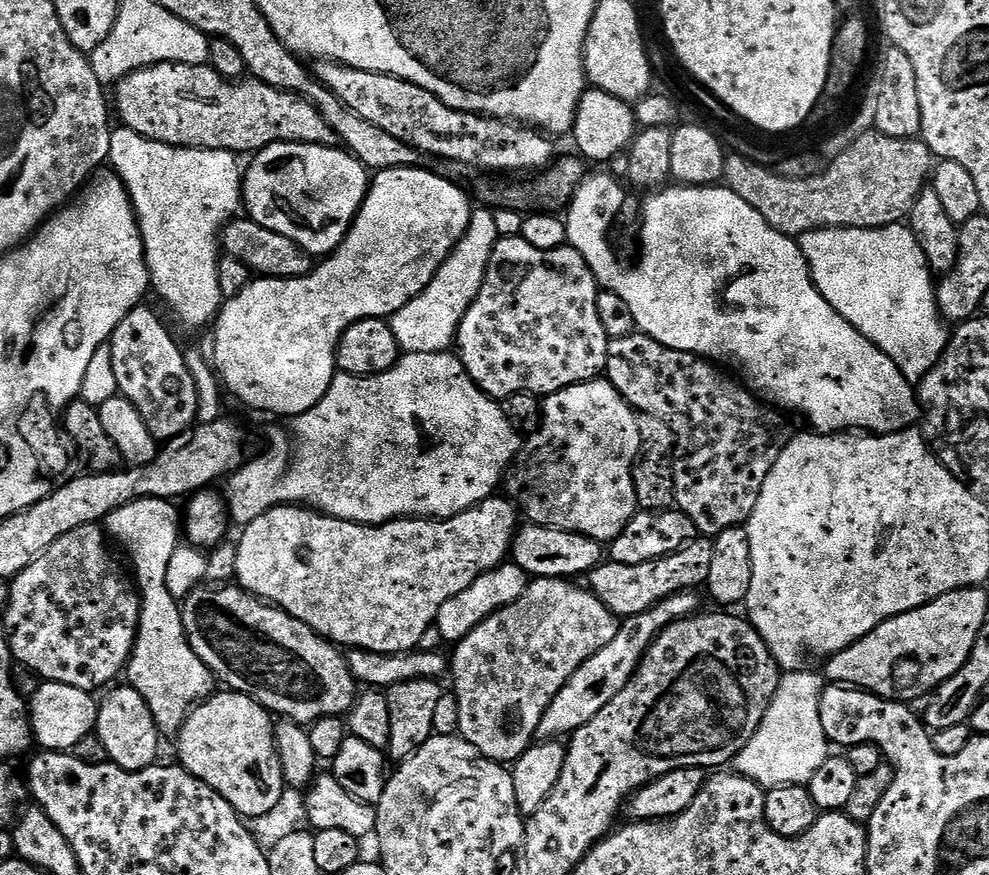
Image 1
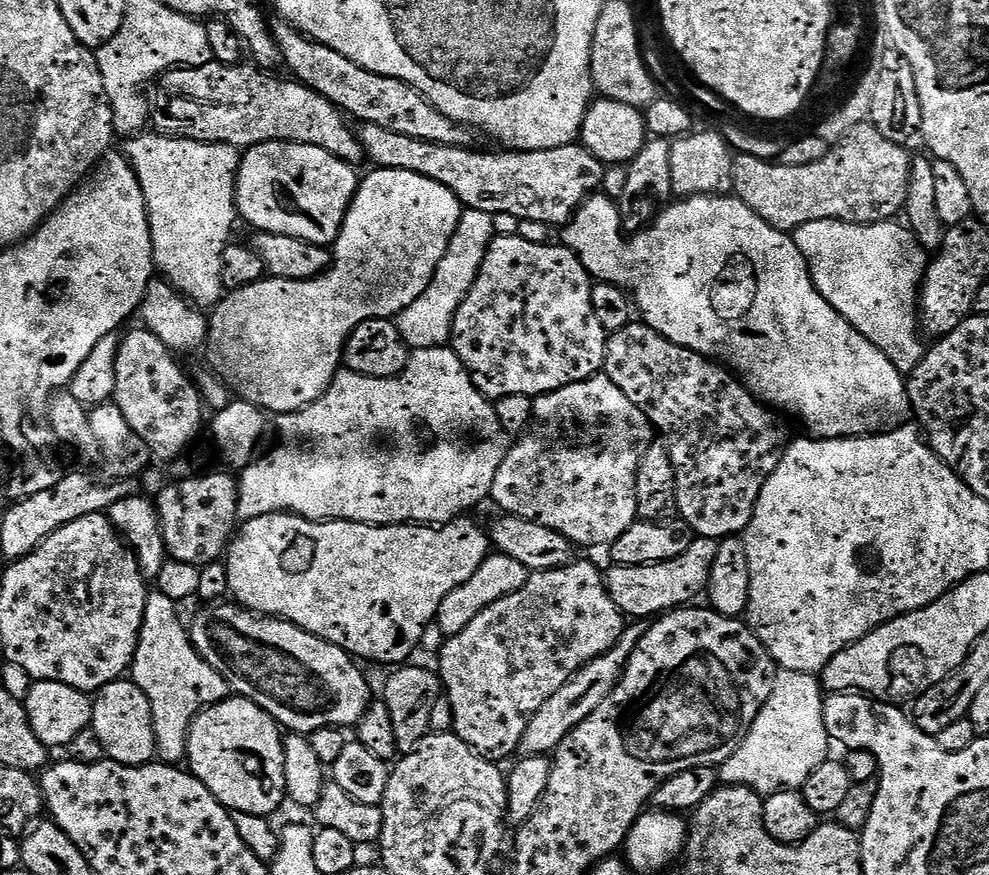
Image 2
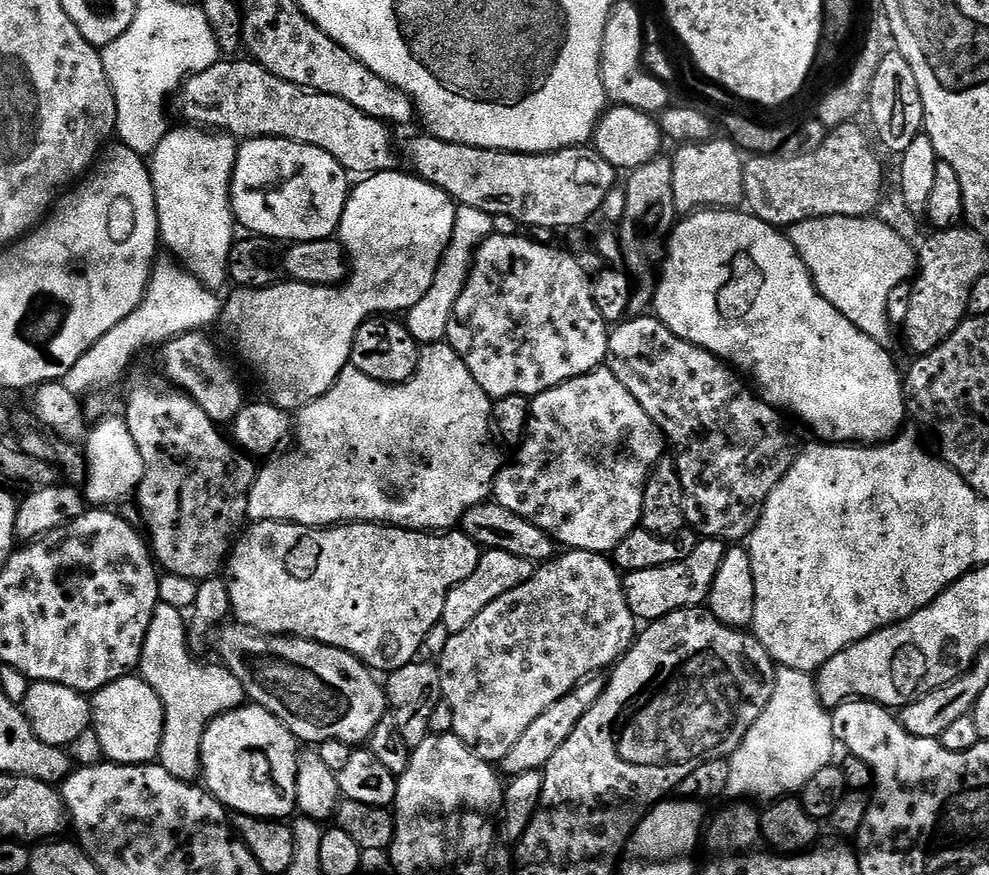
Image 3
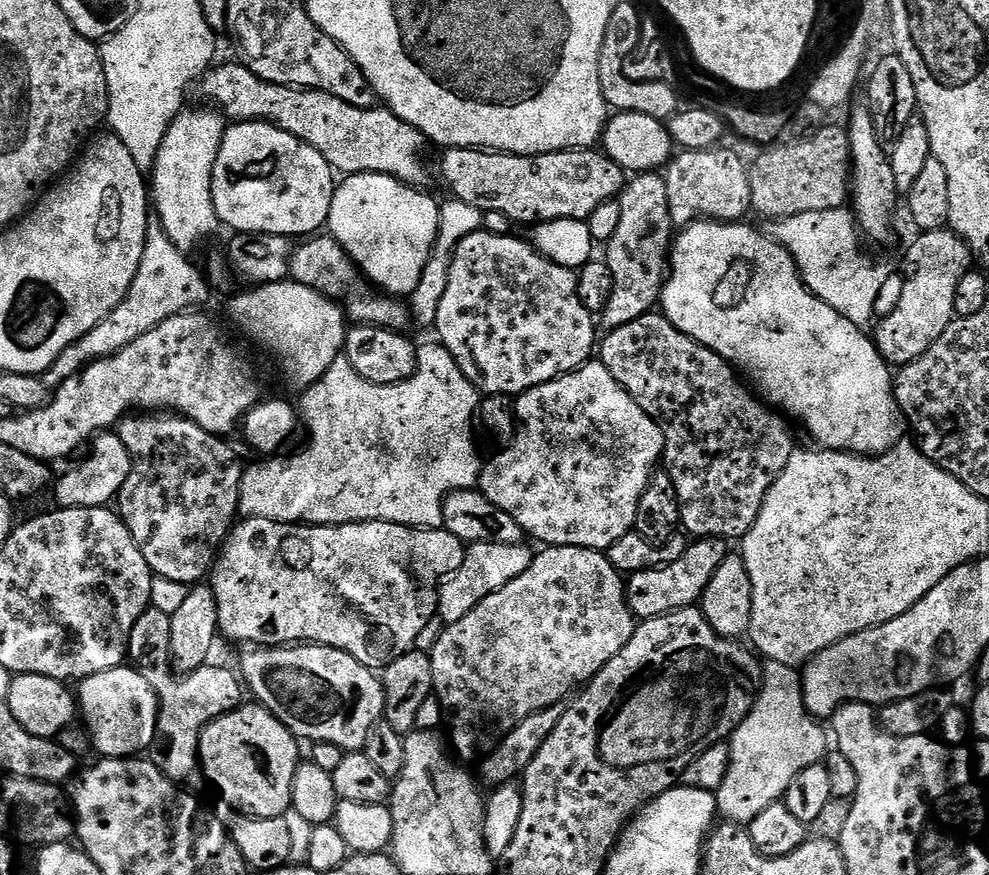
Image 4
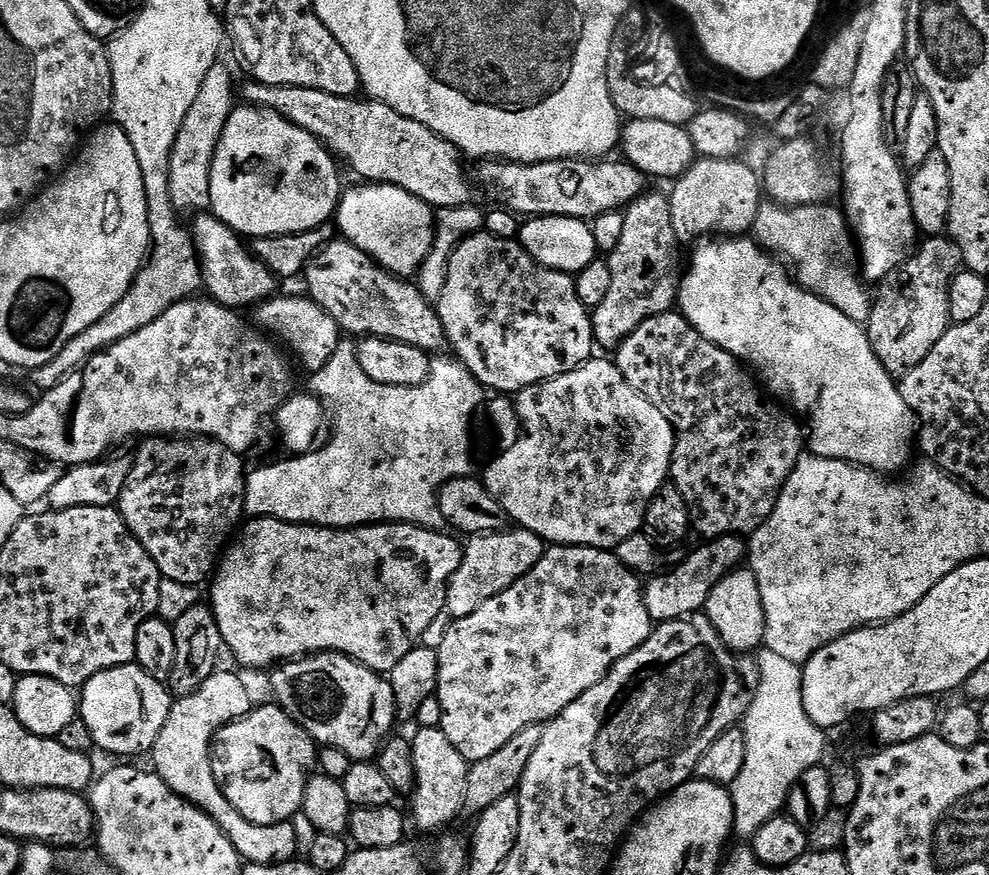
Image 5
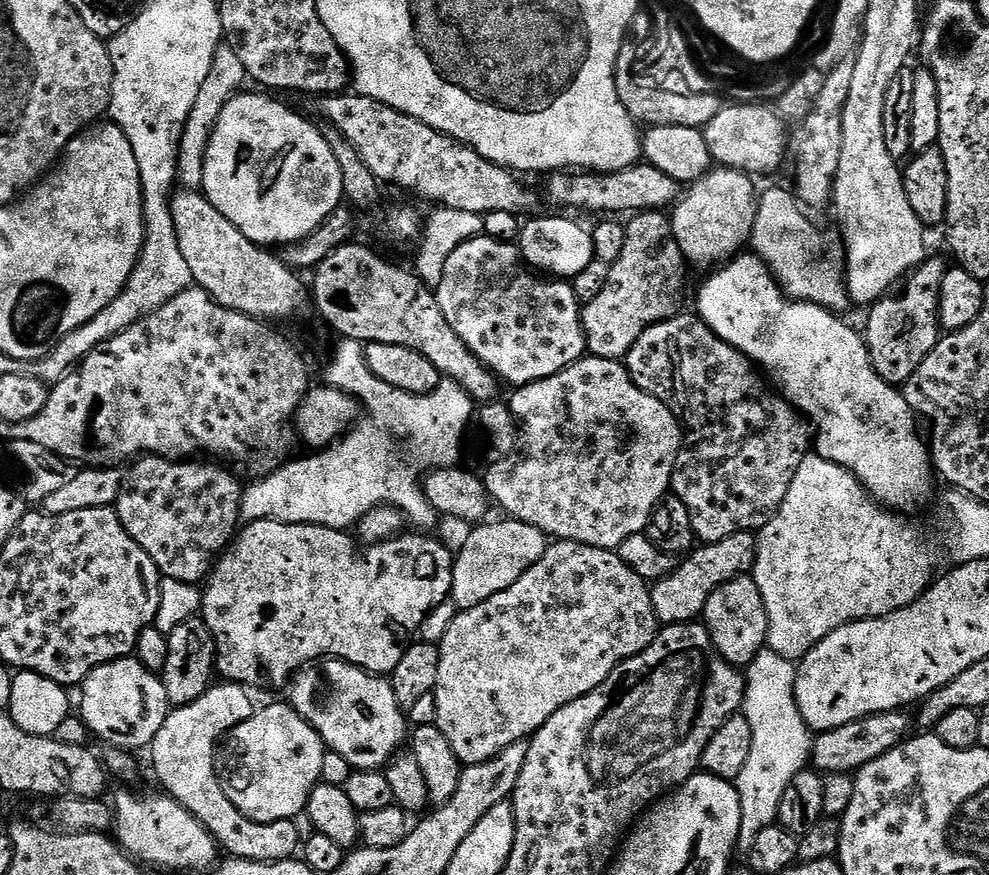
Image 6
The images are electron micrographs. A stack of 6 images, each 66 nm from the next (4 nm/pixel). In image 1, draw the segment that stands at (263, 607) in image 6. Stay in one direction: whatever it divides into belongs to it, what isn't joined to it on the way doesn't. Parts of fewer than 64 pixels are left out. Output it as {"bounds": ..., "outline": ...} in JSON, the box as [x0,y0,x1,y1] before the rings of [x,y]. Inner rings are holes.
{"bounds":[236,494,518,656],"outline":[[[496,494],[482,503],[476,504],[470,510],[462,514],[452,516],[449,520],[434,520],[431,518],[405,518],[402,520],[391,520],[388,524],[352,524],[349,520],[339,520],[333,516],[325,516],[324,513],[315,511],[307,506],[281,506],[272,508],[266,514],[262,514],[254,522],[243,525],[244,532],[236,544],[236,580],[239,587],[244,591],[259,596],[261,600],[276,605],[284,612],[289,612],[298,622],[306,622],[316,633],[326,640],[331,640],[337,646],[345,649],[361,648],[367,652],[377,652],[387,656],[396,656],[399,652],[410,652],[420,647],[420,639],[436,623],[438,610],[450,602],[466,586],[470,586],[483,574],[494,570],[499,564],[509,559],[512,550],[512,539],[518,531],[518,509],[511,500],[503,495]]]}

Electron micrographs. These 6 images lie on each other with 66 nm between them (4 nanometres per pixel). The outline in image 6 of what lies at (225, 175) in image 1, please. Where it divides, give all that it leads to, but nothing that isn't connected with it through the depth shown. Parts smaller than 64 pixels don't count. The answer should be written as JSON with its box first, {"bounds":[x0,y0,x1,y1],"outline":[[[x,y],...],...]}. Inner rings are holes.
{"bounds":[176,47,246,190],"outline":[[[225,47],[222,56],[223,60],[225,56],[224,64],[228,67],[228,72],[226,69],[220,68],[221,66],[214,66],[210,70],[210,74],[206,74],[206,82],[202,82],[202,86],[198,90],[198,99],[194,102],[194,110],[190,110],[190,118],[186,118],[186,126],[182,130],[176,175],[179,183],[188,190],[196,190],[203,185],[206,150],[214,126],[218,122],[218,114],[222,114],[226,102],[241,91],[240,83],[246,80],[246,73],[241,60],[238,59],[238,54],[234,54],[232,48]]]}

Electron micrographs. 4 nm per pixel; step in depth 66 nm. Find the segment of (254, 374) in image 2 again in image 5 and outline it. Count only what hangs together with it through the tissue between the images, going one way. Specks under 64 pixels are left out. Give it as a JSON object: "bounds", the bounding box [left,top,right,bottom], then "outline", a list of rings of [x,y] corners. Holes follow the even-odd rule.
{"bounds":[255,182,438,373],"outline":[[[364,182],[361,188],[343,193],[334,213],[334,224],[339,235],[358,250],[380,264],[387,272],[401,278],[412,278],[419,273],[424,259],[430,254],[438,235],[437,213],[422,198],[414,198],[406,190],[389,184]],[[277,294],[272,299],[263,301],[255,312],[255,323],[265,333],[279,338],[285,345],[288,343],[292,347],[291,355],[293,357],[296,355],[308,367],[309,373],[322,370],[322,366],[326,366],[326,362],[330,362],[330,354],[334,354],[334,350],[340,345],[342,339],[340,327],[334,322],[334,318],[330,318],[330,314],[326,314],[326,310],[322,310],[307,295],[283,296],[283,294]]]}

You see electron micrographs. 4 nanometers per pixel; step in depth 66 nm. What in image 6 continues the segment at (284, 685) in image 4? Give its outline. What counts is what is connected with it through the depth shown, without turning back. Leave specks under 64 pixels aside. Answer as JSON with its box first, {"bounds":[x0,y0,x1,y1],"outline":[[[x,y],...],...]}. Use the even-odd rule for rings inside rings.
{"bounds":[287,658,410,772],"outline":[[[325,658],[319,662],[304,665],[287,685],[287,703],[301,718],[310,724],[324,740],[324,747],[329,752],[342,754],[354,770],[375,772],[383,769],[388,761],[401,751],[403,742],[410,732],[405,709],[394,698],[391,679],[380,674],[364,671],[363,668],[347,664],[344,660]]]}

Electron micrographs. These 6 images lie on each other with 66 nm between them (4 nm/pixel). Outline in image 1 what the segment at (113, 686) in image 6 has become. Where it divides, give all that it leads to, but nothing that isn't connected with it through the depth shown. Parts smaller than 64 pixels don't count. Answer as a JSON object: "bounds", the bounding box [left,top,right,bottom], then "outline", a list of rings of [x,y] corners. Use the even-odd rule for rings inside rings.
{"bounds":[95,686,162,772],"outline":[[[130,686],[123,687],[113,687],[107,693],[109,696],[99,701],[100,713],[96,719],[95,735],[100,736],[100,744],[108,755],[105,757],[111,763],[126,769],[127,772],[140,772],[143,768],[153,767],[157,763],[156,755],[160,752],[162,733],[157,728],[150,706],[146,706],[142,694],[138,694],[138,690]]]}

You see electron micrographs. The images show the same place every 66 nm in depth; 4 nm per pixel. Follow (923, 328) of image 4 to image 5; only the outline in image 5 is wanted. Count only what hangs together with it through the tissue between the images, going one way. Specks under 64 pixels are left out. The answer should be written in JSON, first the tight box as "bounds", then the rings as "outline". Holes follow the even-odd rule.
{"bounds":[866,234,963,378],"outline":[[[944,234],[930,236],[913,251],[905,264],[901,264],[892,275],[882,281],[881,288],[884,289],[881,290],[880,297],[875,297],[872,312],[866,321],[866,331],[878,362],[882,362],[882,366],[893,378],[902,378],[907,372],[914,370],[914,366],[918,366],[918,362],[922,362],[922,358],[926,358],[926,354],[930,354],[930,350],[934,350],[934,346],[938,346],[941,338],[948,333],[952,324],[950,286],[957,272],[961,271],[963,262],[962,254],[951,238]]]}

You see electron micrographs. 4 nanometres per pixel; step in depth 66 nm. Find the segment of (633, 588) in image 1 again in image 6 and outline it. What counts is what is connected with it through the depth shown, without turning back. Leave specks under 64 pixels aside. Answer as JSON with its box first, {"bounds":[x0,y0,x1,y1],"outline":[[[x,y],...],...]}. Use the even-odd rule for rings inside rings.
{"bounds":[651,532,756,626],"outline":[[[750,532],[730,534],[730,538],[722,538],[722,542],[700,544],[687,553],[666,578],[651,585],[652,605],[657,621],[664,626],[691,624],[697,618],[703,617],[706,602],[710,602],[710,594],[714,594],[718,586],[734,578],[749,575],[755,561],[756,536]]]}

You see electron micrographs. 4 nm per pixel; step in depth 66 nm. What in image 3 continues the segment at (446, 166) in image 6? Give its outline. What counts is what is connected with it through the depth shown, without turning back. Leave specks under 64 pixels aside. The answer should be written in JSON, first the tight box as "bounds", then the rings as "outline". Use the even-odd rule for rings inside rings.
{"bounds":[179,58,398,178],"outline":[[[224,58],[206,70],[189,76],[179,89],[180,108],[184,111],[185,121],[208,130],[219,130],[233,138],[255,138],[273,136],[279,140],[293,140],[299,144],[318,146],[318,150],[326,150],[335,160],[357,177],[367,178],[378,172],[390,172],[397,167],[398,152],[394,147],[393,129],[378,118],[370,118],[370,114],[362,114],[358,106],[350,106],[350,102],[342,102],[342,98],[334,98],[330,94],[310,92],[307,88],[299,88],[297,84],[286,82],[270,70],[251,58]]]}

